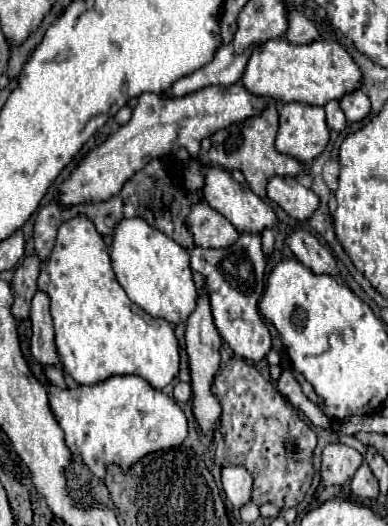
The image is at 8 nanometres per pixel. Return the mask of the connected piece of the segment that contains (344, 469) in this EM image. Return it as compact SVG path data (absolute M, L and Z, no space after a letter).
M341 442L327 444L323 448L323 464L321 464L323 482L320 483L314 494L314 501L326 487L347 484L353 478L355 470L359 468L361 460L363 460L363 456L355 448L349 448Z

